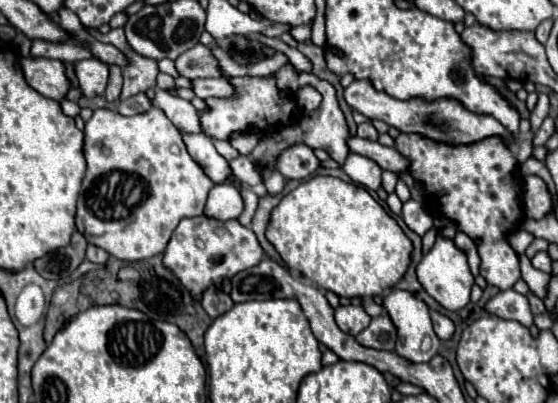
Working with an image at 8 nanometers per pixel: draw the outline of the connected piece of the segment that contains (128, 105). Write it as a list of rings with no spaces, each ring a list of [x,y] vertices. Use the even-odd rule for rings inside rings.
[[[138,93],[138,95],[134,95],[134,97],[128,97],[128,99],[120,101],[118,111],[120,111],[122,115],[140,115],[140,113],[150,111],[152,105],[154,105],[154,103],[146,97],[146,93]]]

